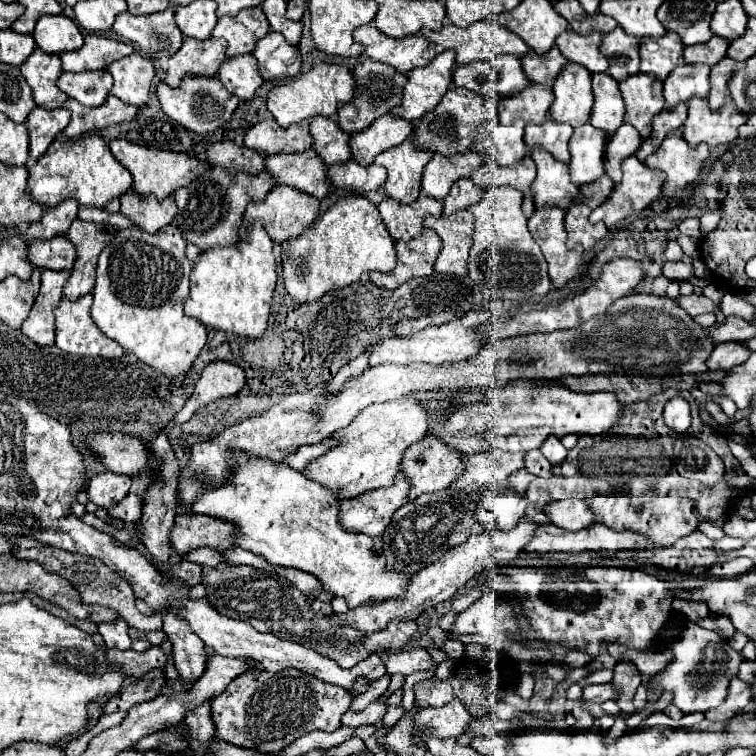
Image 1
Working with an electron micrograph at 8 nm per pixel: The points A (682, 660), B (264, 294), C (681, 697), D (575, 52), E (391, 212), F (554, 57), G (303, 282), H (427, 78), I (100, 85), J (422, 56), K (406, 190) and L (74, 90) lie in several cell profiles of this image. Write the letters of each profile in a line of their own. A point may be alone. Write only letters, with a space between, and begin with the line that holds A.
A C
B
D
E
F
G
H
I L
J
K

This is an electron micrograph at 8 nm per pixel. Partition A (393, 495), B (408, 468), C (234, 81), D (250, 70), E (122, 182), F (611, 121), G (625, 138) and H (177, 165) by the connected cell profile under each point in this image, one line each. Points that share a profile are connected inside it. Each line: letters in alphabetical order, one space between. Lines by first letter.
A
B
C D
E
F
G
H

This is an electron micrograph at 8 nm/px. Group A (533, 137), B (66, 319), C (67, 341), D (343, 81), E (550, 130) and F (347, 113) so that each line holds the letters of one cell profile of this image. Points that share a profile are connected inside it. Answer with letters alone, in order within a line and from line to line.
A E
B C
D
F

